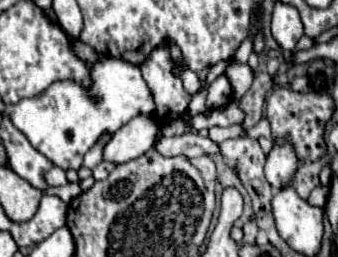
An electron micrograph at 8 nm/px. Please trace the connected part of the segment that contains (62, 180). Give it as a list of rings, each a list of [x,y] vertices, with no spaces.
[[[53,166],[53,168],[45,174],[45,180],[47,180],[49,186],[65,186],[65,184],[67,184],[65,170],[59,168],[59,166]]]

